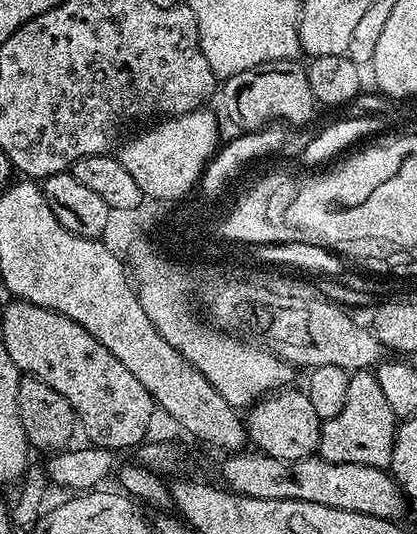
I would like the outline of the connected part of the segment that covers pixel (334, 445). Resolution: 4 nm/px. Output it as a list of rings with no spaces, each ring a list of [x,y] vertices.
[[[372,370],[354,371],[349,377],[347,401],[343,404],[343,410],[321,424],[317,446],[320,458],[347,465],[388,468],[398,422],[397,415],[391,413],[391,405],[379,386],[376,374]]]

